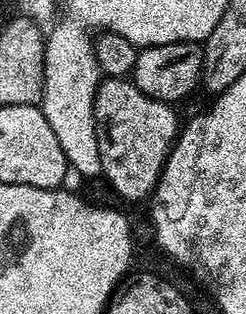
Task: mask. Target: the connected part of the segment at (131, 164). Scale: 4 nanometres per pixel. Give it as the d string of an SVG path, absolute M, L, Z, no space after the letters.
M104 77L101 82L96 89L96 98L90 102L90 108L98 135L98 155L102 155L103 180L106 179L112 184L113 191L122 200L147 202L156 189L168 152L171 151L178 136L176 113L172 110L175 108L169 102L159 101L138 91L138 87L132 84L131 80L122 77Z

